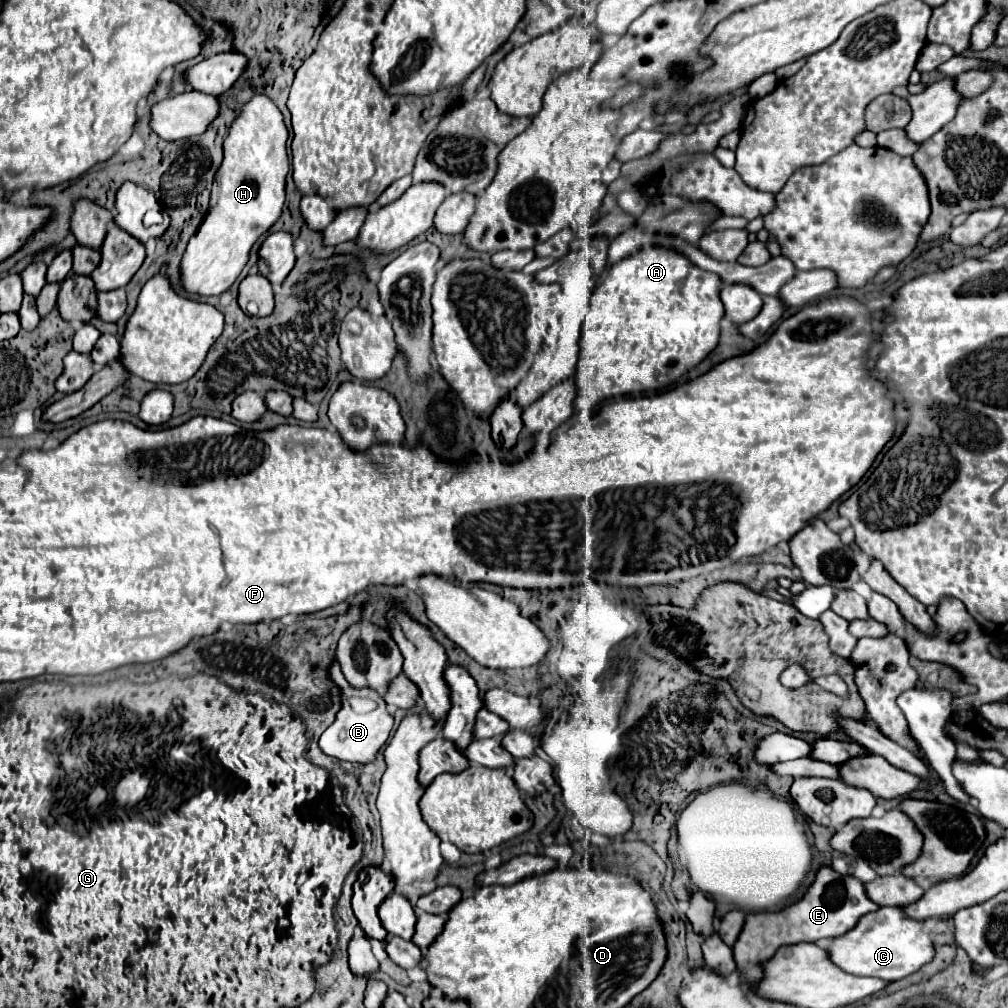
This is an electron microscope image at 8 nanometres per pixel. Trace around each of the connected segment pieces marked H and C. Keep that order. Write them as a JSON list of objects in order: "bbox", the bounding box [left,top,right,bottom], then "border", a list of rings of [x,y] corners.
[{"bbox":[181,95,291,295],"border":[[[255,95],[229,127],[229,137],[223,143],[225,159],[215,173],[209,211],[181,261],[181,281],[189,293],[219,295],[227,291],[247,265],[257,239],[281,217],[285,177],[291,169],[287,137],[281,111],[265,95]]]},{"bbox":[827,907,935,981],"border":[[[879,907],[861,917],[849,933],[833,939],[827,951],[831,961],[847,973],[897,981],[931,963],[935,957],[935,943],[933,935],[925,929],[925,921],[913,921],[901,907]]]}]

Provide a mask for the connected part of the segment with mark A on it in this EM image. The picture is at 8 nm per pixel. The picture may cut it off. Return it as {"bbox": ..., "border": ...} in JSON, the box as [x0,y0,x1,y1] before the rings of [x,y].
{"bbox":[575,245,725,411],"border":[[[659,245],[645,247],[641,253],[609,267],[607,279],[591,295],[591,307],[581,331],[581,357],[575,373],[579,387],[577,411],[595,407],[601,397],[661,389],[697,365],[719,341],[719,321],[725,313],[719,299],[721,287],[715,273],[705,273],[679,251]]]}

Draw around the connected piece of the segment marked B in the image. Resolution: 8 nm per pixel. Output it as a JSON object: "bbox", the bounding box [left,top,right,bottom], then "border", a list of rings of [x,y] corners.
{"bbox":[319,663,393,765],"border":[[[333,663],[329,673],[331,673],[331,679],[343,689],[343,707],[337,713],[335,723],[321,735],[319,747],[325,755],[331,755],[335,759],[359,763],[359,765],[371,765],[375,763],[377,753],[381,753],[389,741],[393,717],[387,713],[385,701],[381,699],[379,693],[371,689],[351,689],[337,663]]]}

